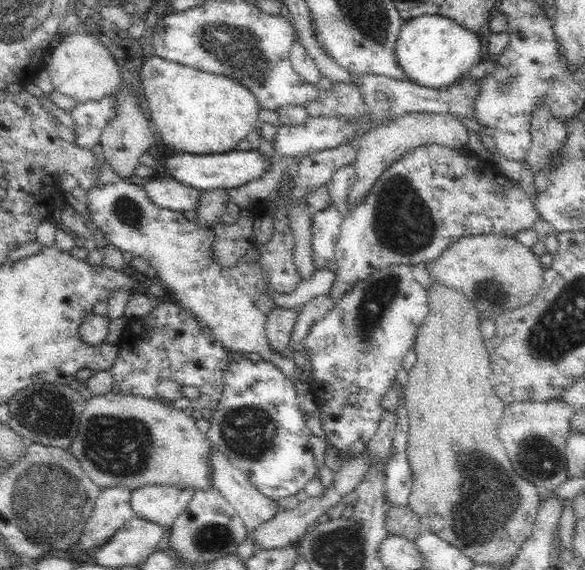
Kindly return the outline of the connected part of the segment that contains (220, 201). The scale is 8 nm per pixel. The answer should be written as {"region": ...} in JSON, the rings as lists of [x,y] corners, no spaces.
{"region":[[[226,189],[202,190],[195,210],[195,221],[198,226],[212,230],[221,221],[228,203]]]}

